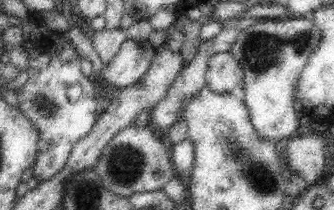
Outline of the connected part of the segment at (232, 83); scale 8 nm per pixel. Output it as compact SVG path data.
M231 52L214 53L208 61L208 66L205 72L207 85L216 94L231 92L231 94L242 95L242 69L239 62L231 55Z

